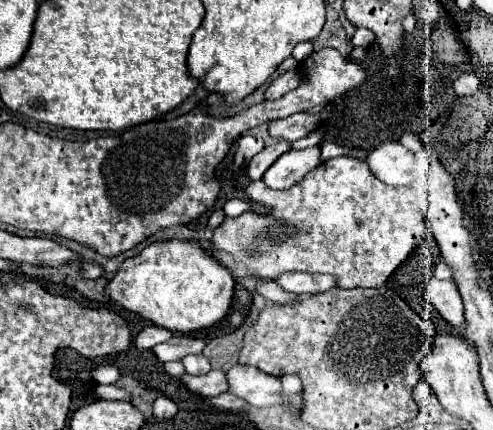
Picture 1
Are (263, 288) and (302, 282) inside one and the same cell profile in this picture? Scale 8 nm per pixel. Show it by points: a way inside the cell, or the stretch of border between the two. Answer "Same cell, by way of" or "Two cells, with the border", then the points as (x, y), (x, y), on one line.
Two cells, with the border (274, 280), (278, 285), (280, 285), (282, 289), (285, 289), (290, 293), (296, 293), (296, 295), (300, 296)

